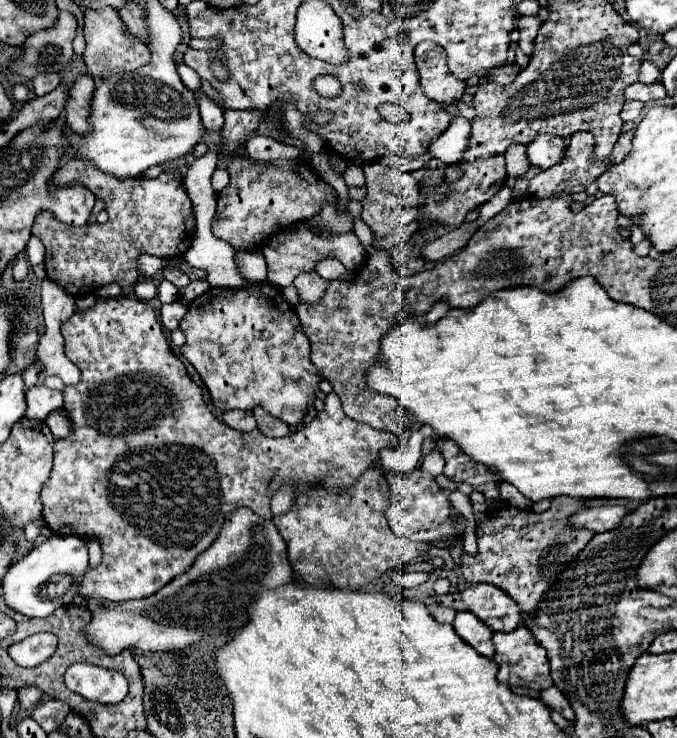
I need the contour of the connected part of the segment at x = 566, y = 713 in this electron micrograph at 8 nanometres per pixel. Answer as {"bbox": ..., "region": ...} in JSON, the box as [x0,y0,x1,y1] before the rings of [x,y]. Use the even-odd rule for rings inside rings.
{"bbox":[542,687,574,721],"region":[[[556,687],[544,689],[544,691],[542,691],[542,701],[544,701],[552,711],[562,713],[562,717],[566,717],[568,721],[574,721],[574,715],[572,715],[572,707],[570,707],[570,703],[564,699],[564,695],[562,695]]]}

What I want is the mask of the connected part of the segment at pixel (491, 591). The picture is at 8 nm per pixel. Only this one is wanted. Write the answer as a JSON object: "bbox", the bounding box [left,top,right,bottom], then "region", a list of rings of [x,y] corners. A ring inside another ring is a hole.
{"bbox":[436,583,522,631],"region":[[[478,583],[458,593],[446,593],[436,597],[440,603],[454,607],[456,611],[472,611],[492,631],[514,631],[522,623],[522,613],[516,601],[492,583]]]}

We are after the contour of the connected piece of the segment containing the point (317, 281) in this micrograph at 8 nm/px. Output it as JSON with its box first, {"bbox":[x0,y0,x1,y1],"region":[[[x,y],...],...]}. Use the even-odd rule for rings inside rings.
{"bbox":[292,271,328,303],"region":[[[308,271],[308,273],[298,275],[292,285],[298,289],[298,295],[304,303],[316,303],[316,299],[324,295],[328,281],[322,279],[316,271]]]}

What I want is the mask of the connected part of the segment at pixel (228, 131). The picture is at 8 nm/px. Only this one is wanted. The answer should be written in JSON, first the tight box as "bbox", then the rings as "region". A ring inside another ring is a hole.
{"bbox":[222,111,262,153],"region":[[[224,111],[224,129],[222,129],[222,147],[226,153],[234,153],[258,127],[262,121],[260,111]]]}

